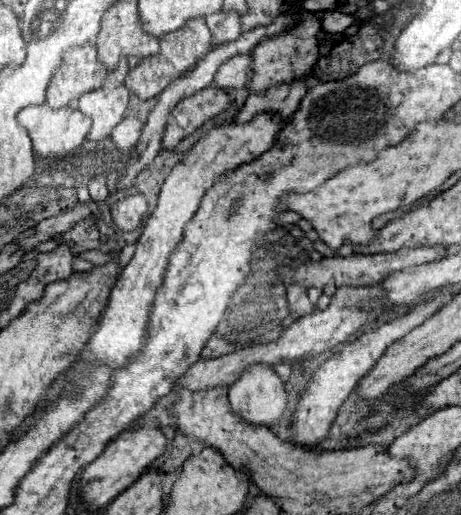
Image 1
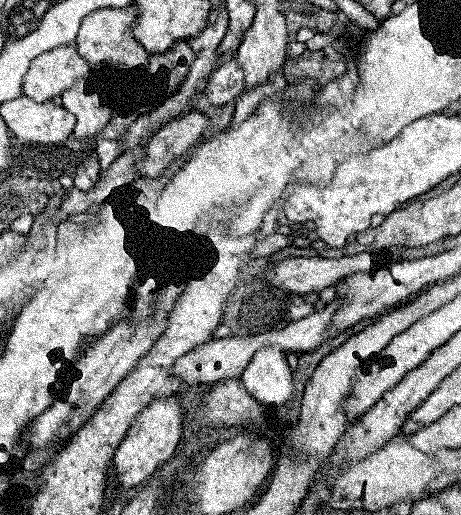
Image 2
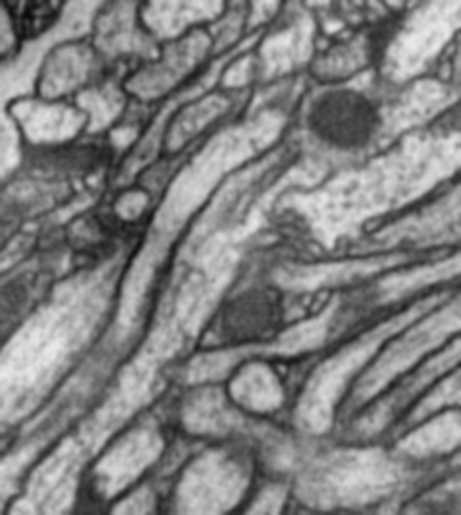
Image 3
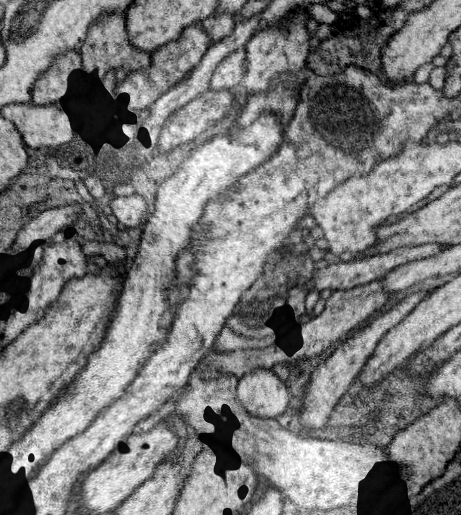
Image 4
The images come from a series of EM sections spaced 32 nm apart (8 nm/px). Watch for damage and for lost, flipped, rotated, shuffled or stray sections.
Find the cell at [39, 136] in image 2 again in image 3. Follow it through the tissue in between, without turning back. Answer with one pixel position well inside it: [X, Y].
[43, 123]

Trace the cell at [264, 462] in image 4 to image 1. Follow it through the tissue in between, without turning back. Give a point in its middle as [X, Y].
[314, 489]

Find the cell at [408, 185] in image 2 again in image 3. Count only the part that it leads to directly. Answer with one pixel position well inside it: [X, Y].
[338, 208]

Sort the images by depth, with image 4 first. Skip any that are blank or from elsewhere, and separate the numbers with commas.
4, 1, 3, 2

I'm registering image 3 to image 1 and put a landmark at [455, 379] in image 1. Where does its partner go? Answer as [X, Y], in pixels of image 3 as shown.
[453, 378]

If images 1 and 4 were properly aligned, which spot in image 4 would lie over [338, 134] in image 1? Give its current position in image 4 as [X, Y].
[338, 137]

